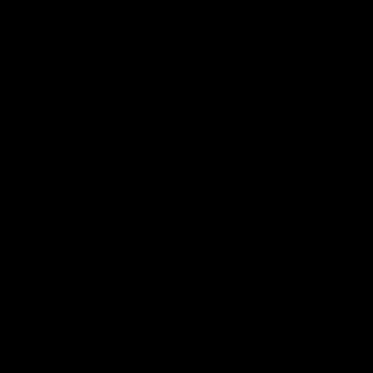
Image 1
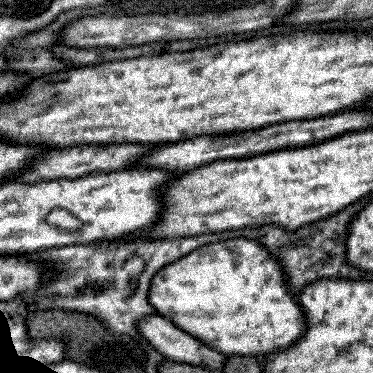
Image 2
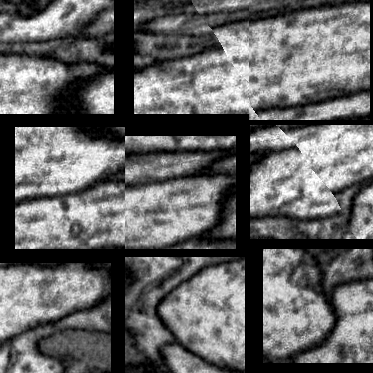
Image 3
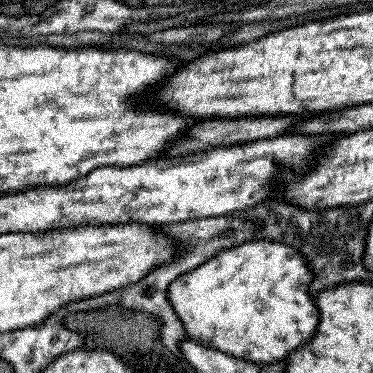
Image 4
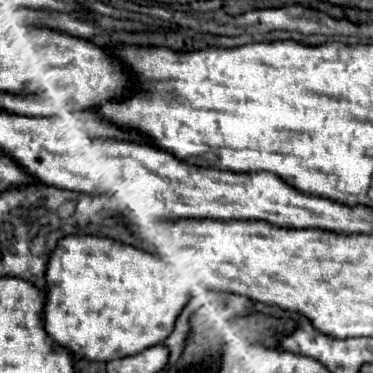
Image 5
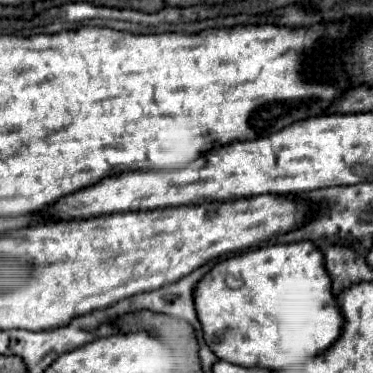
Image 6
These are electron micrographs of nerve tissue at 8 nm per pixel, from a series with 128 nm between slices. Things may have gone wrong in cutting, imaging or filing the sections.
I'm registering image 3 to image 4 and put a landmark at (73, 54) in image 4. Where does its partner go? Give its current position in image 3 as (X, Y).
(69, 52)

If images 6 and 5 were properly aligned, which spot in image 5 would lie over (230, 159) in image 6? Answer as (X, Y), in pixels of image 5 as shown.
(146, 165)

